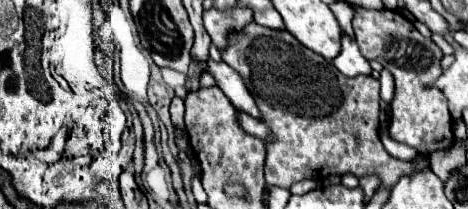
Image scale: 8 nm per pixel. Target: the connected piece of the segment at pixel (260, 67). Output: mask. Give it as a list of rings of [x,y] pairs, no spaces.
[[[249,22],[249,24],[243,28],[243,32],[241,32],[241,30],[239,30],[239,32],[231,32],[231,36],[227,38],[227,46],[221,50],[221,58],[223,58],[223,62],[227,62],[227,64],[243,78],[247,90],[251,92],[251,96],[253,96],[255,102],[257,102],[257,108],[259,108],[259,112],[261,112],[261,122],[267,124],[267,126],[271,128],[273,140],[265,142],[265,152],[267,152],[267,156],[265,156],[265,180],[267,180],[267,184],[275,184],[275,186],[289,188],[289,186],[293,186],[295,182],[301,182],[301,180],[319,180],[319,182],[321,182],[321,180],[327,180],[327,178],[333,176],[333,174],[353,174],[353,176],[357,176],[357,178],[363,178],[363,176],[377,176],[377,178],[381,180],[379,188],[393,188],[393,186],[399,182],[401,176],[411,176],[411,174],[415,174],[415,172],[421,172],[421,170],[427,170],[427,168],[429,168],[429,160],[423,158],[423,156],[415,158],[413,162],[403,162],[403,160],[399,160],[399,158],[393,158],[393,156],[385,150],[385,146],[383,146],[383,142],[381,142],[381,138],[379,138],[379,80],[375,80],[373,76],[363,76],[363,74],[361,74],[361,76],[353,76],[353,78],[343,76],[343,74],[333,66],[331,60],[325,60],[325,58],[319,56],[317,52],[305,48],[301,42],[297,42],[293,36],[289,36],[287,30],[273,30],[273,28],[265,28],[265,26],[259,26],[259,24],[255,24],[255,22]]]

